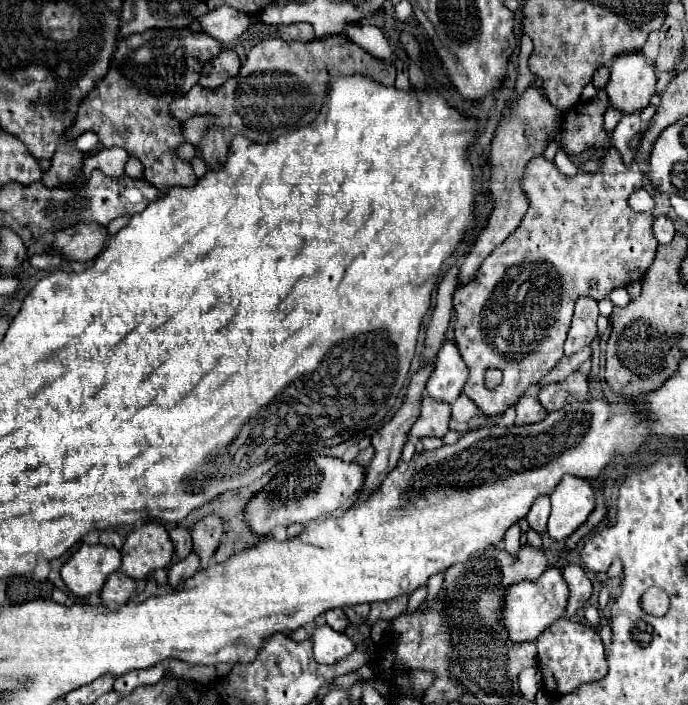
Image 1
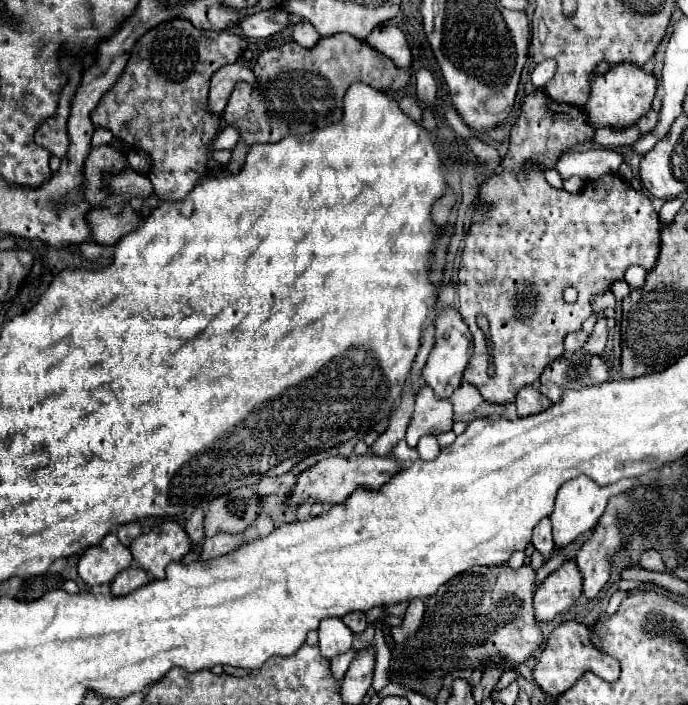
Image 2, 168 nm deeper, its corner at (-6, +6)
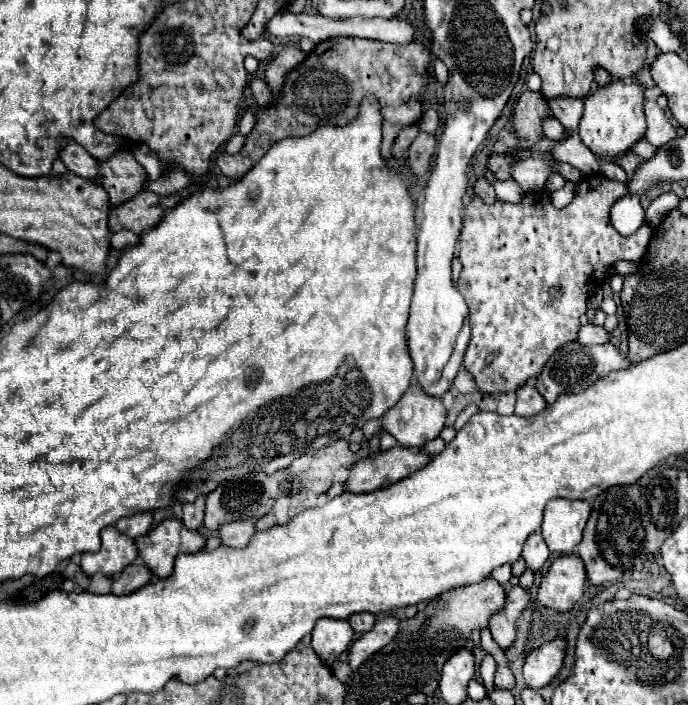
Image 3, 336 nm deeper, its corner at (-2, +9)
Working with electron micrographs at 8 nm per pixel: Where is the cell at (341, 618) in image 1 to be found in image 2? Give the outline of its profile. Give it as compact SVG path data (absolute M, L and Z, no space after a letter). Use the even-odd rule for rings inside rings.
M348 613L348 617L342 617L342 621L354 631L354 633L362 633L366 629L366 617L364 613Z

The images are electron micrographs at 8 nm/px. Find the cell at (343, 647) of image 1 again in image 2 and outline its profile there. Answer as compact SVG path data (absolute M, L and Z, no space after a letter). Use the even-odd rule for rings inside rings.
M324 619L318 627L320 653L326 659L334 659L352 647L352 631L340 619Z

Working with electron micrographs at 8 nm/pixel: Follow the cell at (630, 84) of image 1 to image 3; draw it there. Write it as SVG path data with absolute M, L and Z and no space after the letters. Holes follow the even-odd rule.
M610 82L606 88L598 88L596 94L584 102L584 114L580 120L580 140L600 158L616 158L632 150L632 146L644 138L644 88L634 82Z

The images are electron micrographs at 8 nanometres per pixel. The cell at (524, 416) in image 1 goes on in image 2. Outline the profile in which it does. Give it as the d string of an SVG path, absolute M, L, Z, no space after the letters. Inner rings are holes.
M522 387L516 395L516 407L518 407L518 417L528 417L528 415L536 415L544 409L548 409L552 403L548 401L548 397L544 397L536 387Z

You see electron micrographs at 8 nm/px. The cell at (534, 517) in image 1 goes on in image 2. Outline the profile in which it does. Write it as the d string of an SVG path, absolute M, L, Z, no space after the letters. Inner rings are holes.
M546 517L546 519L542 519L538 525L536 525L536 529L534 529L534 533L532 533L532 543L534 543L534 547L544 555L544 557L548 557L548 555L552 555L556 549L556 545L554 545L554 541L552 541L552 527L550 527L550 519Z

